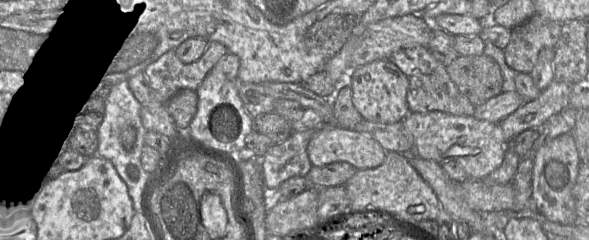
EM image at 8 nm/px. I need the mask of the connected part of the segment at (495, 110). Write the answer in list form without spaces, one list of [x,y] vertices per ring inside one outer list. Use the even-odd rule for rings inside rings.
[[[517,91],[502,92],[485,103],[476,106],[473,116],[478,120],[499,124],[525,103]]]

